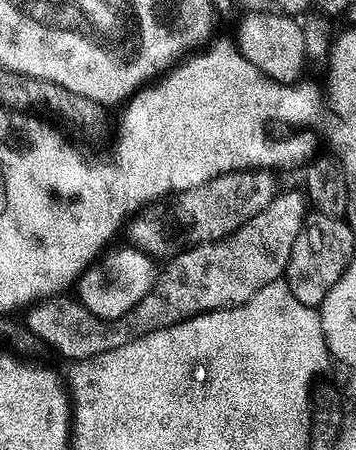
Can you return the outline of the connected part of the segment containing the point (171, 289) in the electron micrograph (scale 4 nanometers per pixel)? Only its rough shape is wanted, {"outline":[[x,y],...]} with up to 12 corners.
{"outline":[[301,190],[183,250],[125,325],[43,299],[24,324],[81,361],[134,335],[238,307],[285,276]]}

